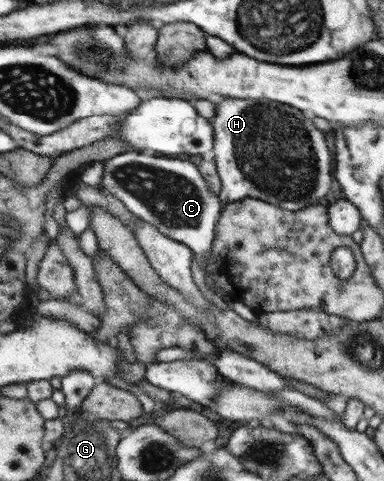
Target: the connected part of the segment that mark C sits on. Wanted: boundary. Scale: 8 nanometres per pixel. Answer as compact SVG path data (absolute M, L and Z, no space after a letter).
M137 151L120 154L114 158L114 174L106 172L104 186L108 186L113 195L120 199L134 215L156 226L170 238L186 243L191 250L206 262L205 269L210 268L210 258L214 249L215 229L220 218L220 199L206 187L195 164L178 158L160 158Z

